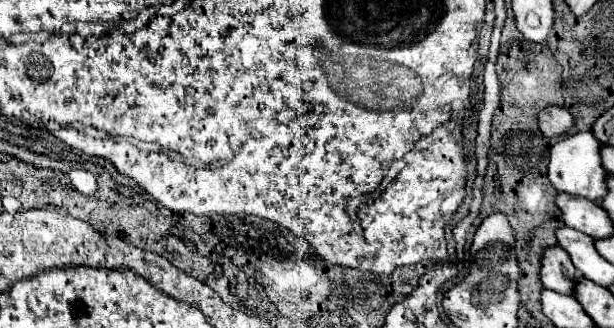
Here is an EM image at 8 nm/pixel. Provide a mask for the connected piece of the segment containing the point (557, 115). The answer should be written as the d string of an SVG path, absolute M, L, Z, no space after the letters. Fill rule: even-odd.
M545 107L543 111L539 111L537 117L541 133L551 139L559 139L573 127L573 117L563 107Z

